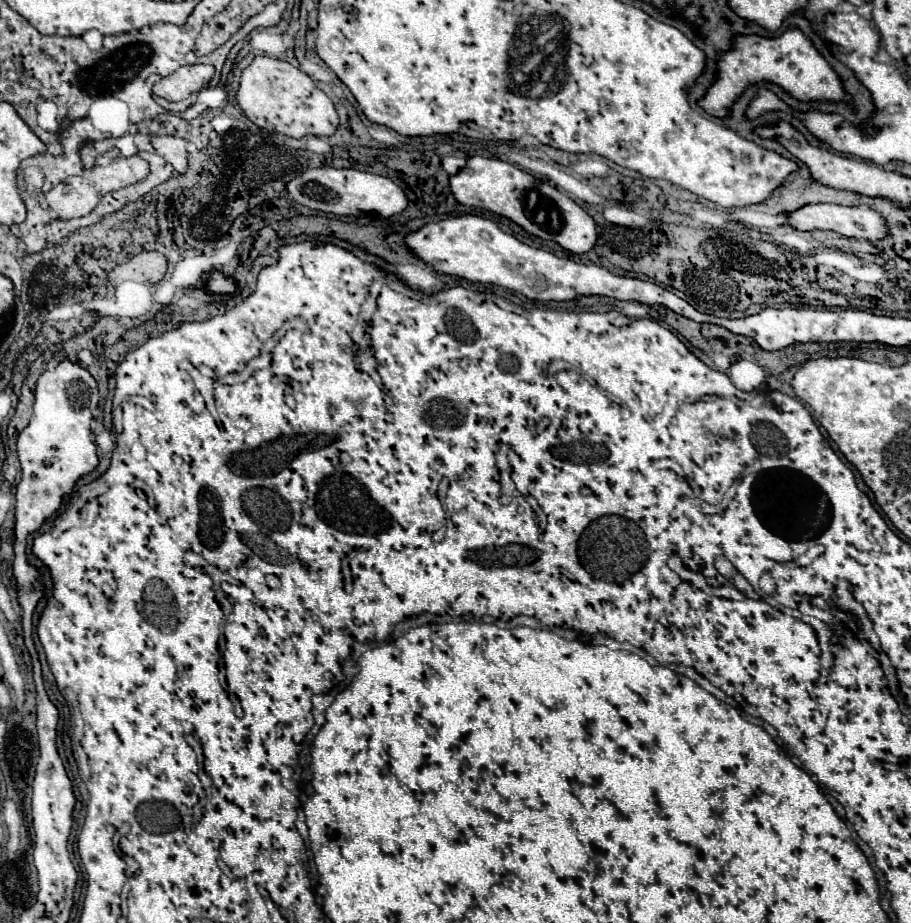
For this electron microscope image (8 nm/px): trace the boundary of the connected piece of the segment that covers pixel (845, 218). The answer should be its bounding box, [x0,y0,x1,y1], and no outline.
[784,204,888,240]

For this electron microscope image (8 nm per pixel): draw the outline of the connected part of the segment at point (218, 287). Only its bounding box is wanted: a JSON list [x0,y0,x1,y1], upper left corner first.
[204,270,238,294]

